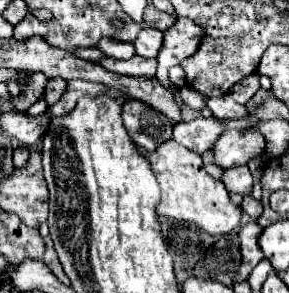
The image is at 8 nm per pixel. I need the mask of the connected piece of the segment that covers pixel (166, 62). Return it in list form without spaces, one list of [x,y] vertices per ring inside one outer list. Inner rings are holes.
[[[179,17],[163,33],[163,45],[157,55],[157,61],[159,61],[157,79],[163,86],[173,89],[179,107],[182,106],[179,88],[170,81],[168,71],[183,59],[187,59],[189,55],[193,55],[193,51],[197,51],[197,43],[201,43],[201,27],[197,27],[191,19],[185,19],[185,17]]]

